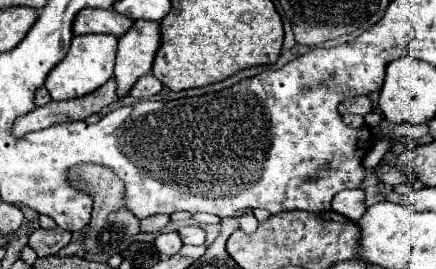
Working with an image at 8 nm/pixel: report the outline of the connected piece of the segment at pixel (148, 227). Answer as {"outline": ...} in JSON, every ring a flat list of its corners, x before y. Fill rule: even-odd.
{"outline":[[157,214,157,216,149,216,141,220,141,232,157,232,163,226,167,226,171,222,171,218,167,214]]}

